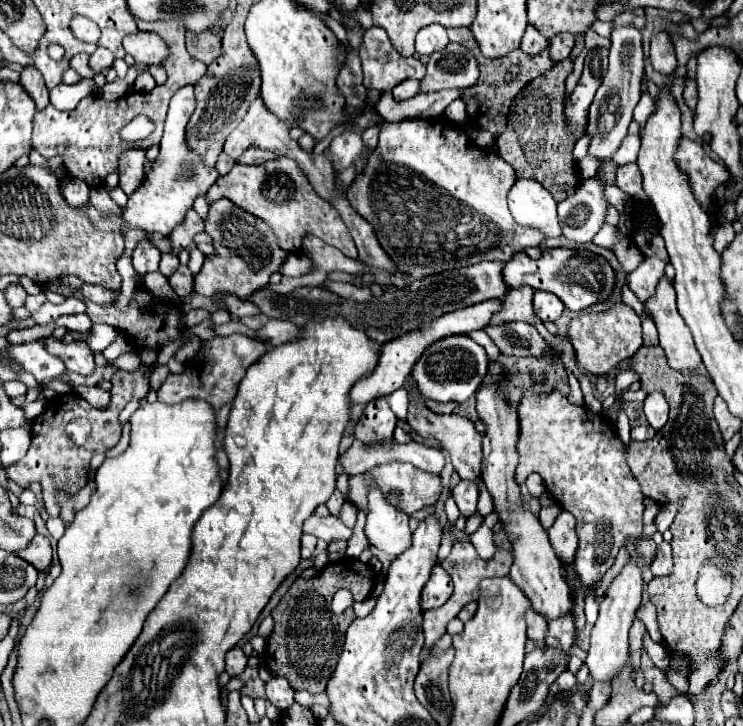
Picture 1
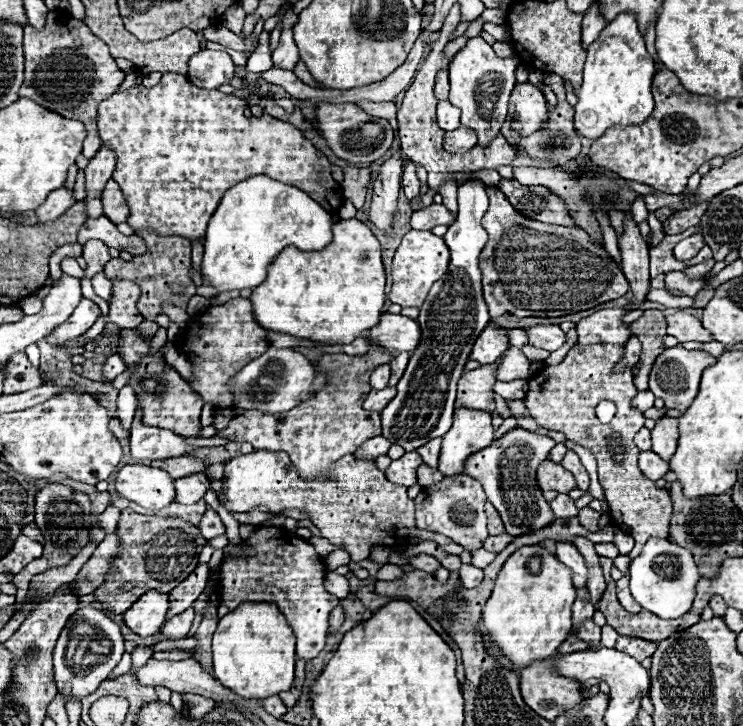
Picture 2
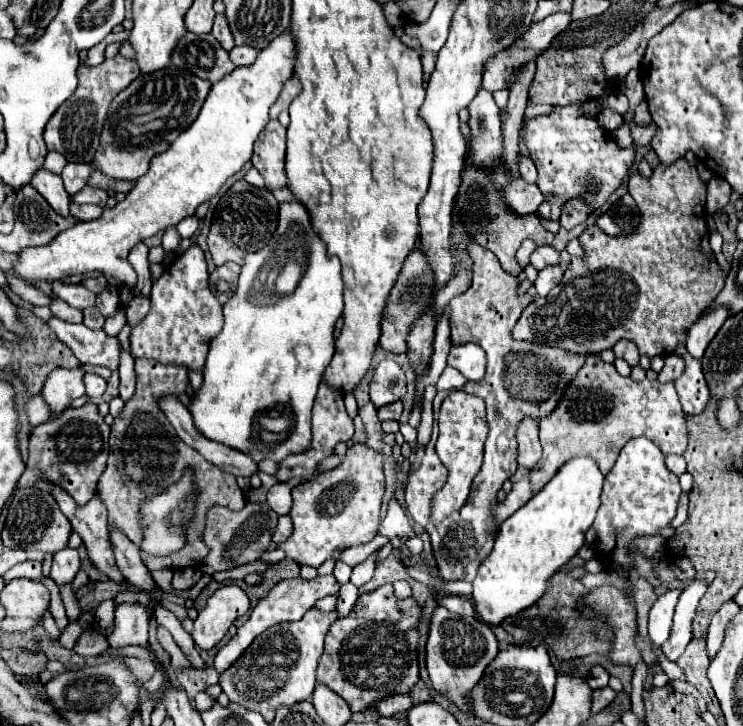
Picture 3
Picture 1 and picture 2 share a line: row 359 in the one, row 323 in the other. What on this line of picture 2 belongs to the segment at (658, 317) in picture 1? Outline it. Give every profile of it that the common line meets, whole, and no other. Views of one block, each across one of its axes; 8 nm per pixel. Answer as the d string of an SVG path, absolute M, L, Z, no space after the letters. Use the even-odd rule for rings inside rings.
M678 310L676 314L666 316L668 334L676 336L678 342L708 342L714 340L708 330L700 324L700 320L686 310Z

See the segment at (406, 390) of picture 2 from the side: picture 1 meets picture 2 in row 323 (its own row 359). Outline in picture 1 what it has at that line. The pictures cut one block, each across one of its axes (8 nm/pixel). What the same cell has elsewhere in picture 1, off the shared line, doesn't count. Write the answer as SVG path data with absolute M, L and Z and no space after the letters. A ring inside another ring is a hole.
M448 336L448 340L436 340L424 350L424 356L416 362L416 384L424 398L436 402L466 402L482 384L488 372L488 356L480 344L468 336Z

